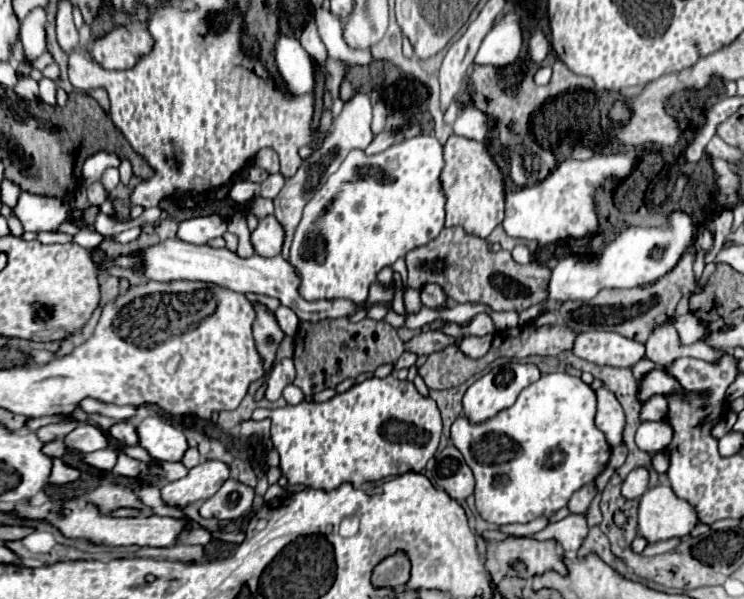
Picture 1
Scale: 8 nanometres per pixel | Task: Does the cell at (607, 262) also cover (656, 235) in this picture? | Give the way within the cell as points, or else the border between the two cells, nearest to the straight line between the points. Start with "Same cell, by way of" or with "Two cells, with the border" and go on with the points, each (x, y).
Same cell, by way of (631, 255)

